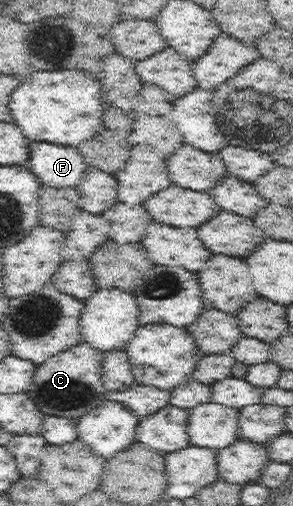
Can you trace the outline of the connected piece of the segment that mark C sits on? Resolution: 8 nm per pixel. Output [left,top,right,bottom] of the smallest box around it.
[26,341,108,420]

